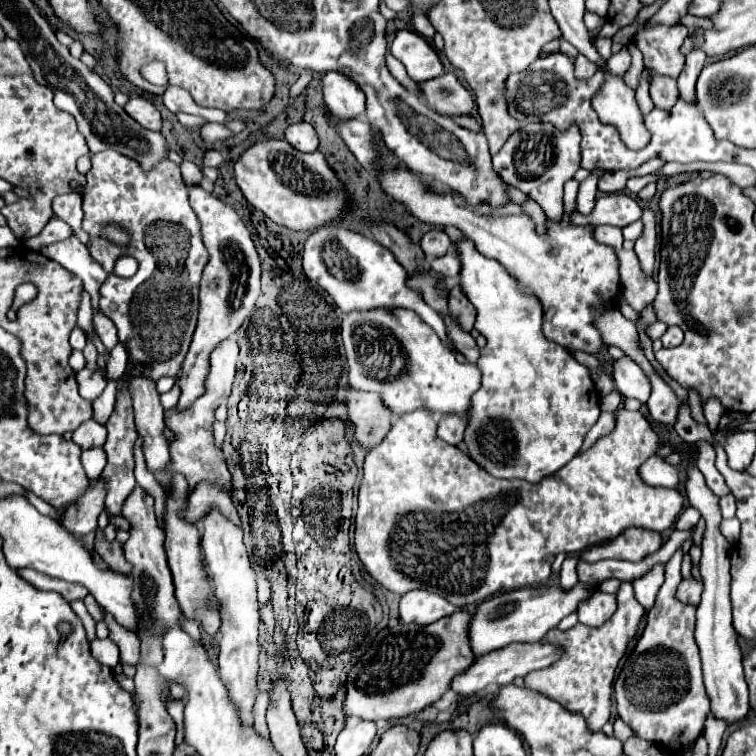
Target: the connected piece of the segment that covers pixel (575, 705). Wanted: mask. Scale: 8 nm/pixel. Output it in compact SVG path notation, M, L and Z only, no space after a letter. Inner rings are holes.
M620 583L616 601L618 601L618 609L600 627L586 627L578 623L568 631L550 629L540 643L552 643L558 649L562 649L560 659L552 663L550 667L532 671L524 677L526 689L532 689L540 695L550 697L552 701L560 703L564 709L580 711L586 717L590 729L596 729L596 731L602 731L604 723L610 719L612 691L614 691L612 681L614 681L616 667L620 659L626 655L628 643L636 637L638 625L646 613L646 609L634 597L632 583Z

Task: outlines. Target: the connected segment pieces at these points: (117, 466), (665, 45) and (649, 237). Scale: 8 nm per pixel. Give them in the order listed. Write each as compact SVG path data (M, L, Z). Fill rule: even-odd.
M126 387L122 389L122 393L118 393L116 409L110 415L106 428L107 438L104 444L104 451L108 455L108 463L106 463L102 475L104 477L112 477L112 481L108 481L106 513L112 515L112 517L120 517L126 497L136 487L136 481L134 481L134 457L132 457L132 447L134 447L134 441L136 441L136 427L134 427L134 417L132 417L132 397L130 397Z
M656 25L640 27L636 33L636 47L644 55L646 67L660 75L676 79L684 67L684 57L680 57L680 45L688 29L682 25Z
M650 207L642 209L642 223L644 223L644 231L642 235L636 239L634 251L638 255L640 267L642 271L652 277L652 269L654 269L654 251L656 251L656 213Z

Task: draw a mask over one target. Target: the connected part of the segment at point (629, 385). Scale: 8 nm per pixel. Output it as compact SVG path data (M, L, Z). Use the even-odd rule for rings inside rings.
M622 357L612 363L612 379L620 395L634 397L640 403L648 401L650 389L652 389L650 381L646 373L630 357Z

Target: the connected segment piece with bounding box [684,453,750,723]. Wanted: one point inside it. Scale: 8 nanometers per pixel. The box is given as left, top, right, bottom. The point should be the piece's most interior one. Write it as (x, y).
(721, 659)

